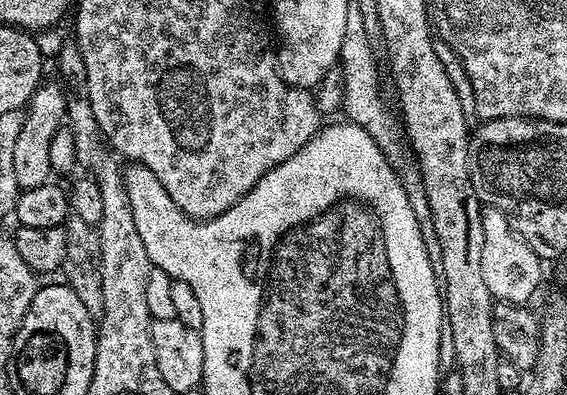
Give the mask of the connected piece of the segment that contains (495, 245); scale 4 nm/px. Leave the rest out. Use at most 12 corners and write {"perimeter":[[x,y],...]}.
{"perimeter":[[482,211],[482,274],[493,301],[527,305],[540,257],[507,214]]}

